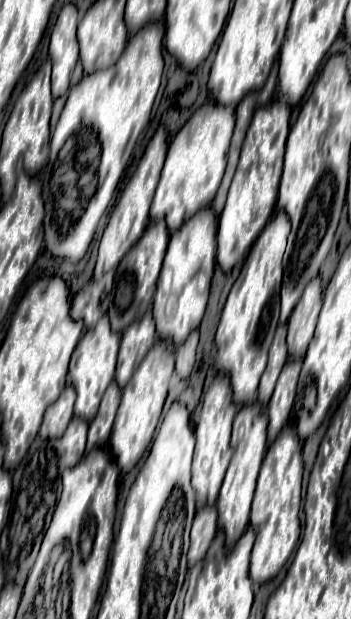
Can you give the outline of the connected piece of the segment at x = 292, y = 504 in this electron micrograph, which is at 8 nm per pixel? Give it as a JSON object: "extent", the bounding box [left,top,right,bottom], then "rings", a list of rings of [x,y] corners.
{"extent":[249,420,303,584],"rings":[[[289,420],[287,428],[279,432],[279,440],[269,444],[253,496],[251,524],[257,526],[257,540],[251,552],[251,570],[249,576],[255,584],[267,582],[273,578],[291,552],[295,550],[301,534],[299,526],[299,506],[301,506],[301,480],[303,480],[303,458],[301,458],[301,440],[295,436],[295,422]]]}

